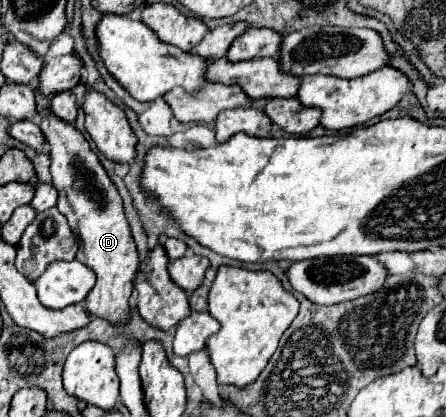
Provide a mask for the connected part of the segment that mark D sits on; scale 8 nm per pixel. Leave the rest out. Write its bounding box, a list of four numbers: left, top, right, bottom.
[38,96,138,324]

